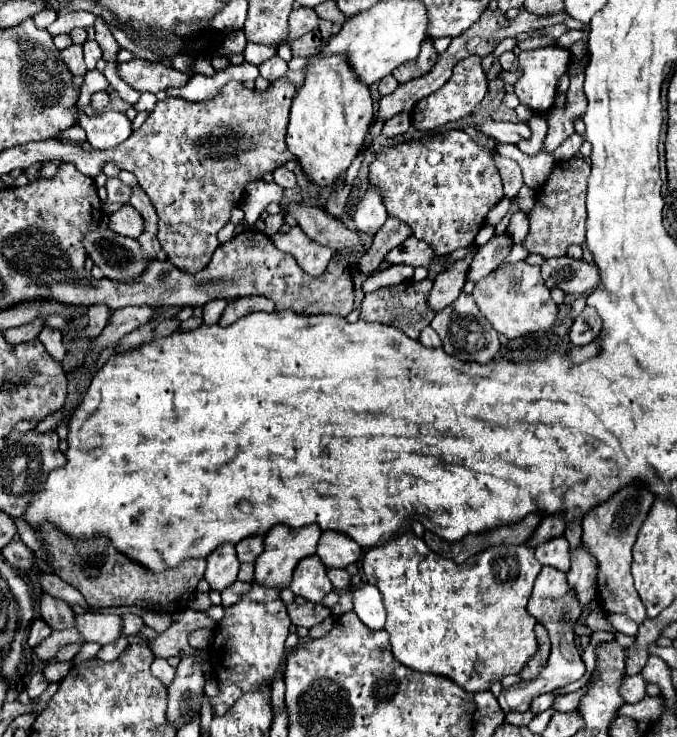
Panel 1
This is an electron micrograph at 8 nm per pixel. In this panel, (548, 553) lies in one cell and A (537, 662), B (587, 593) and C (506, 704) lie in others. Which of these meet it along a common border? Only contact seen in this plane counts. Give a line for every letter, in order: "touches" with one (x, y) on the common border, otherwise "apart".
A: apart
B: touches (570, 562)
C: touches (555, 567)

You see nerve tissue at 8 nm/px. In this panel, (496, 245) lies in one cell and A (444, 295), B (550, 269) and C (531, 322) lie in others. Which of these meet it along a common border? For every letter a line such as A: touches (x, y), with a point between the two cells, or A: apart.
A: touches (471, 262)
B: apart
C: touches (490, 272)

